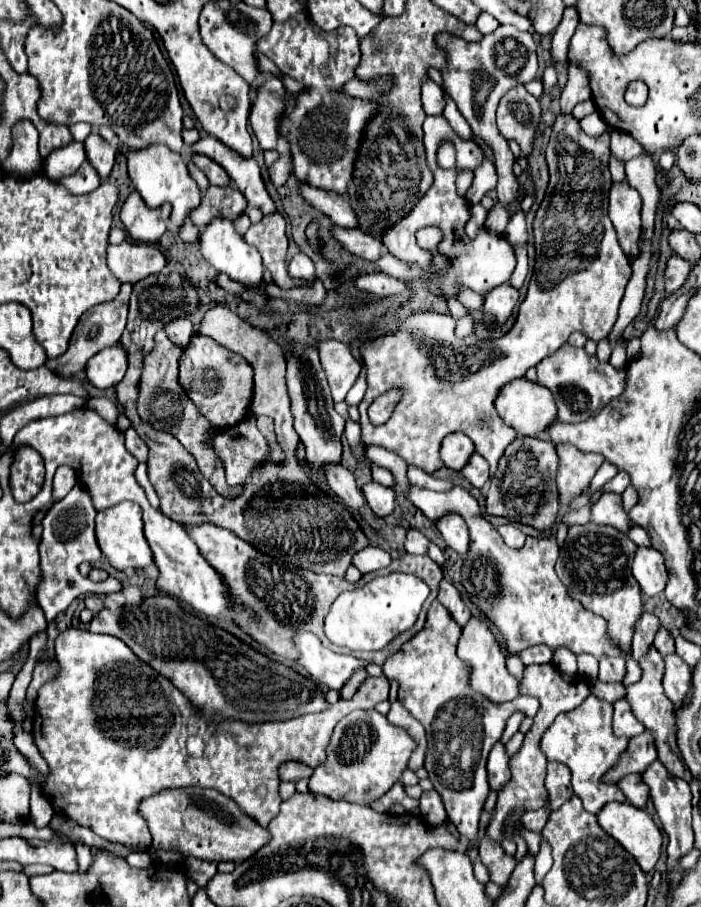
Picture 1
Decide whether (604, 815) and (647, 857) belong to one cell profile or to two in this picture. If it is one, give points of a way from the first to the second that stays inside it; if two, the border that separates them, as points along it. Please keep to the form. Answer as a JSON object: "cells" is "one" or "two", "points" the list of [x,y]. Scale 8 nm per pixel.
{"cells":"one","points":[[617,825]]}

